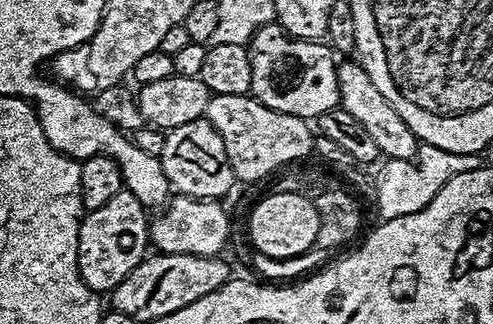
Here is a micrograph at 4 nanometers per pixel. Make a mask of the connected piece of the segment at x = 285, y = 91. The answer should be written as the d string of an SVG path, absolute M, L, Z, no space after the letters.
M272 22L251 37L249 51L253 66L250 95L269 106L269 110L293 114L311 122L321 114L340 107L337 56L326 43L294 39L278 23Z

